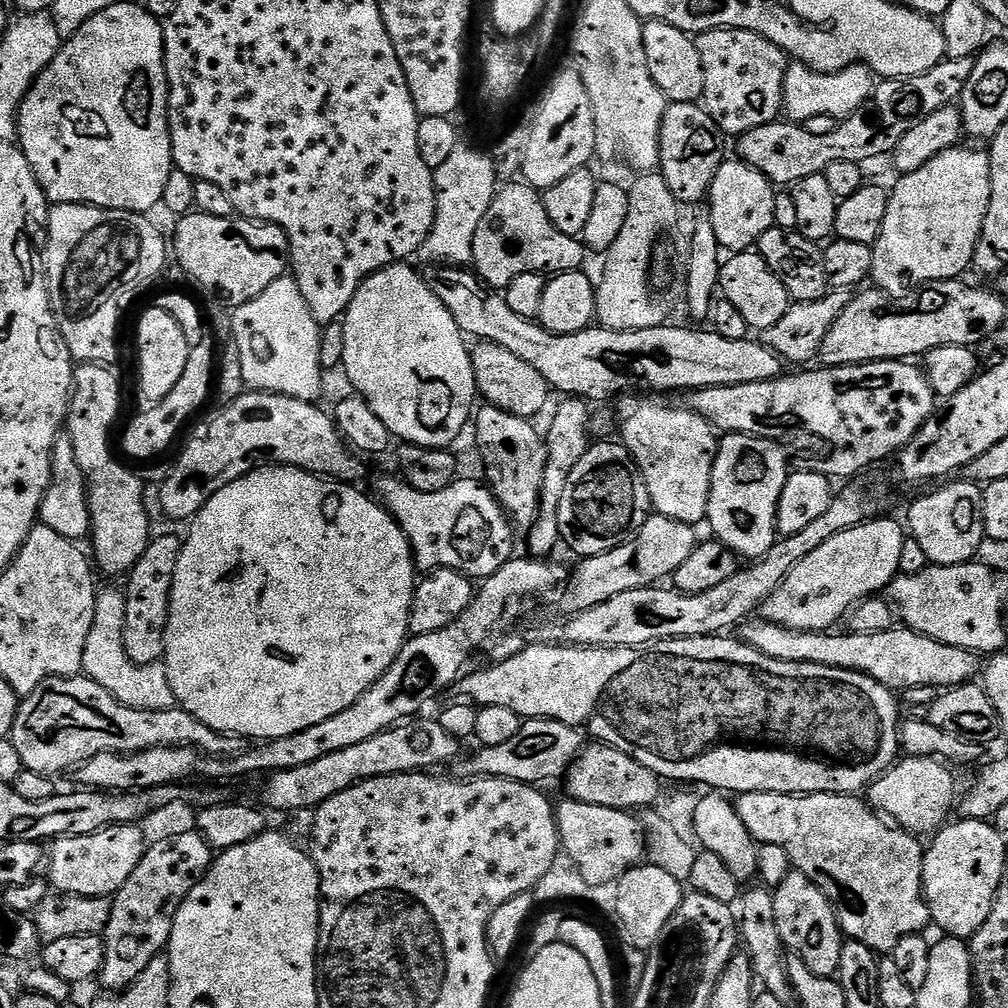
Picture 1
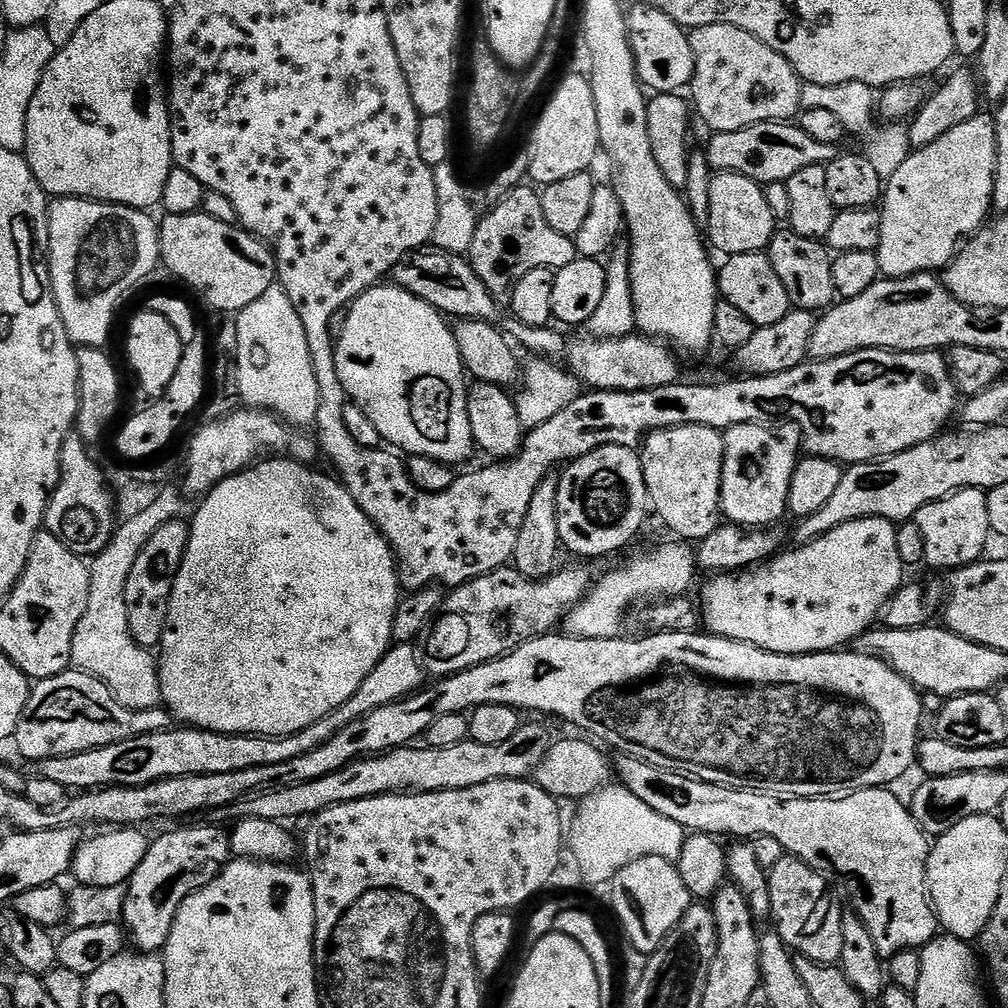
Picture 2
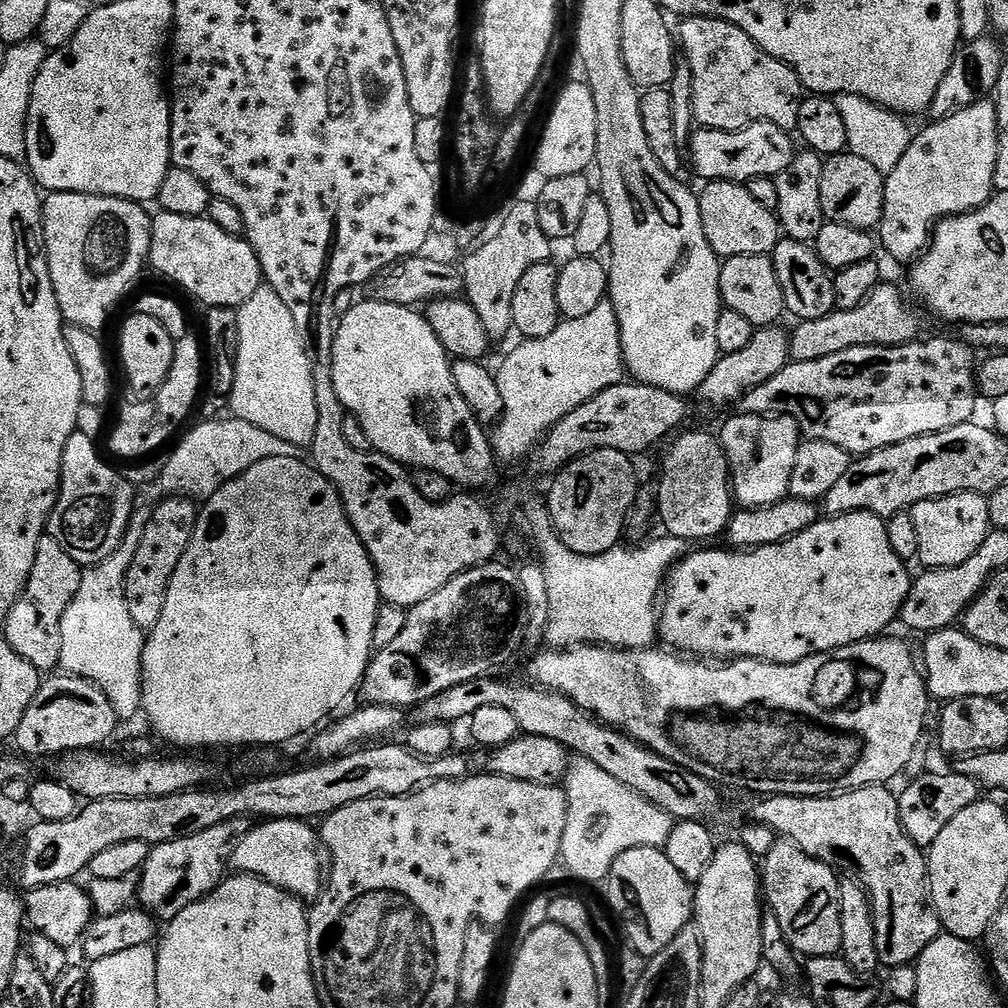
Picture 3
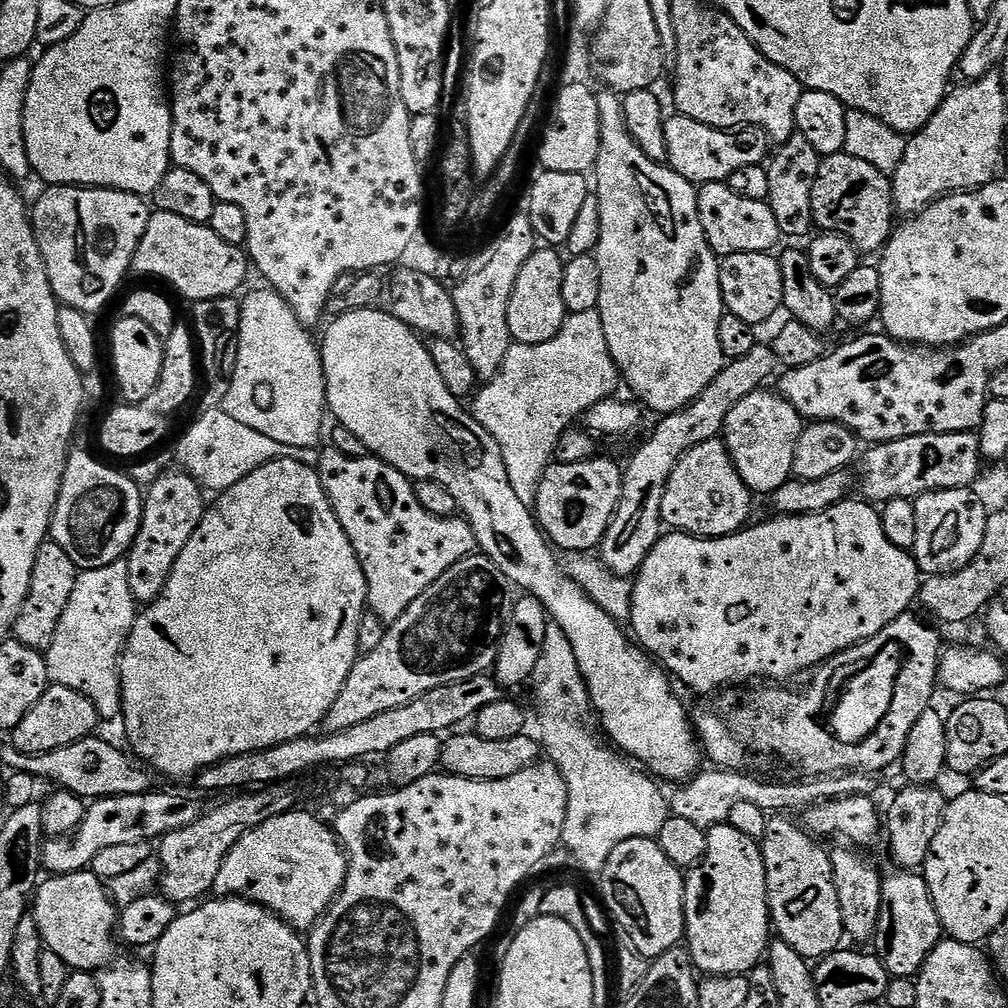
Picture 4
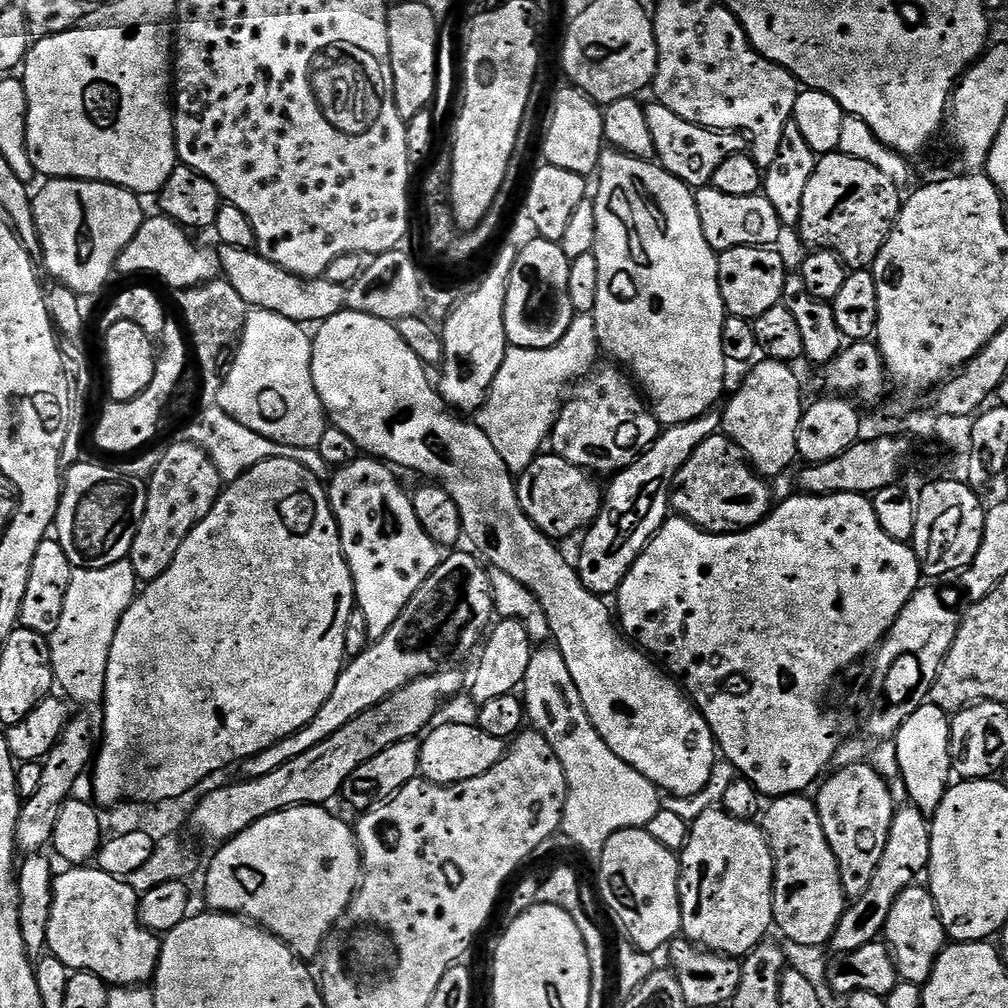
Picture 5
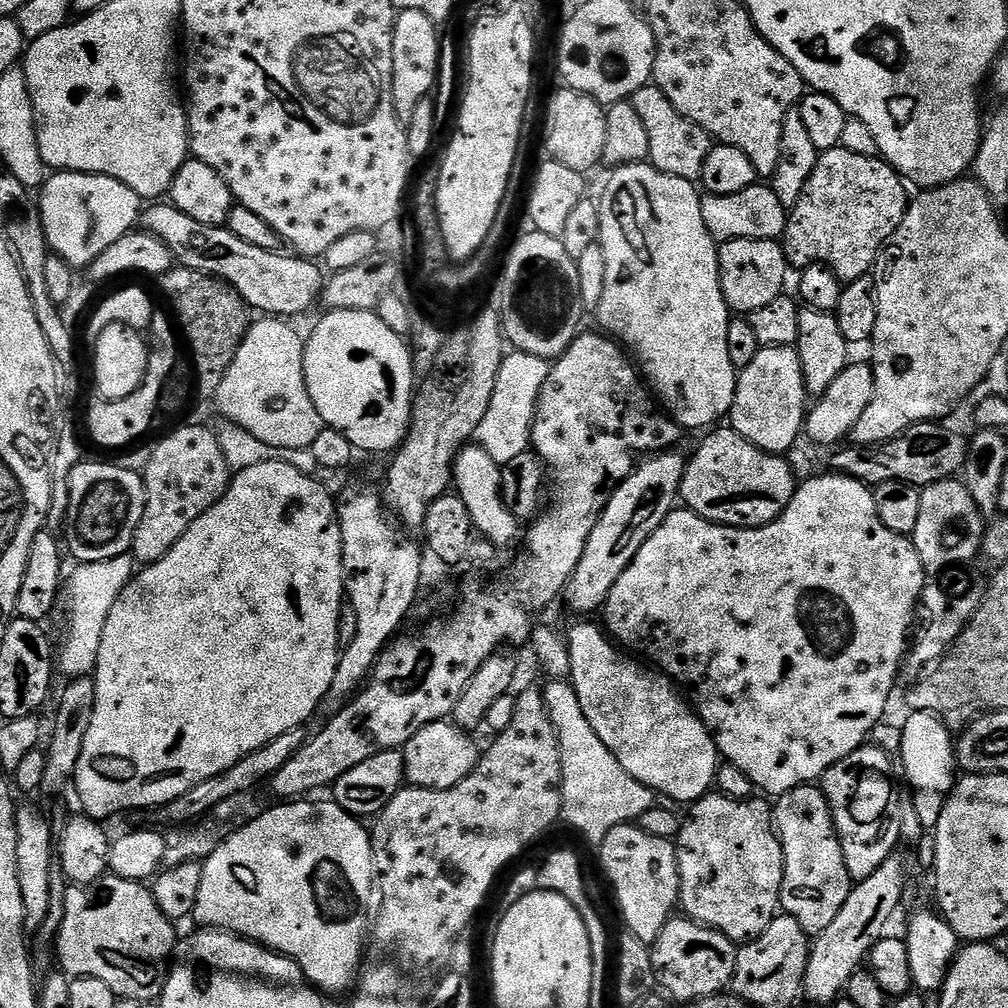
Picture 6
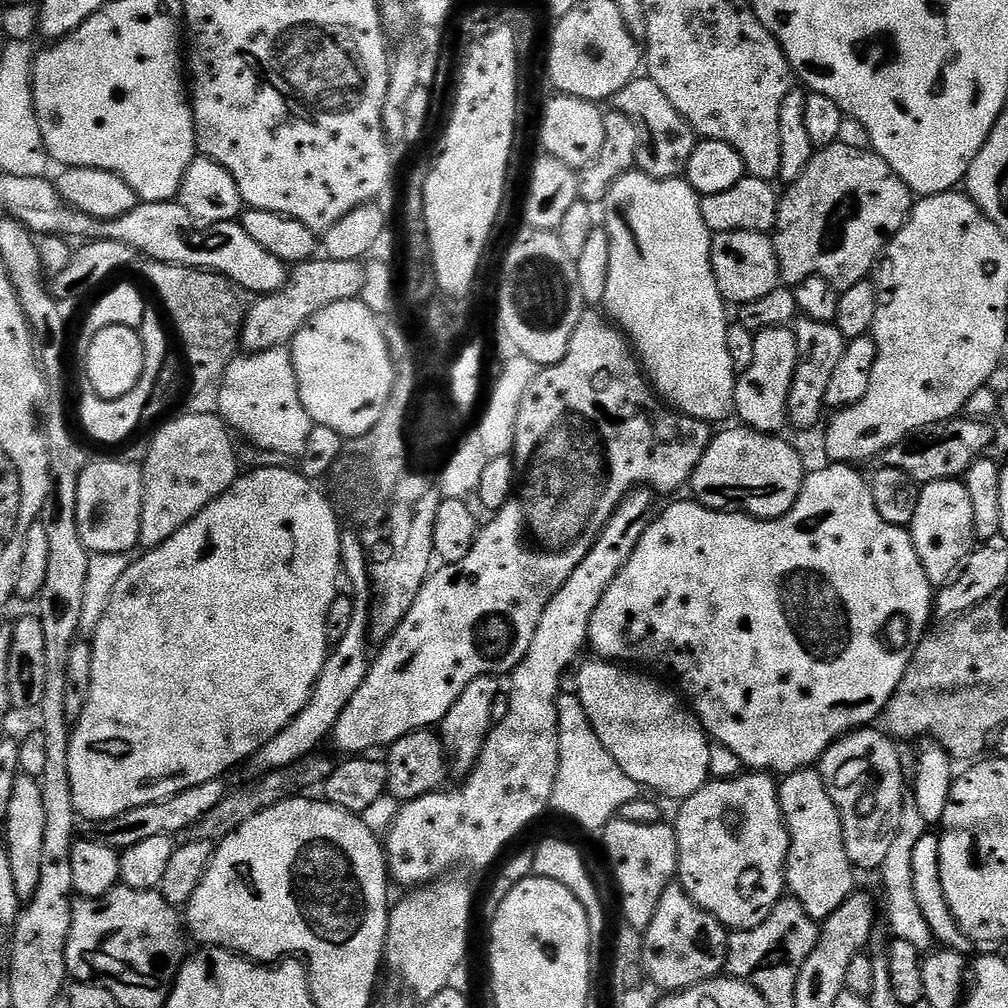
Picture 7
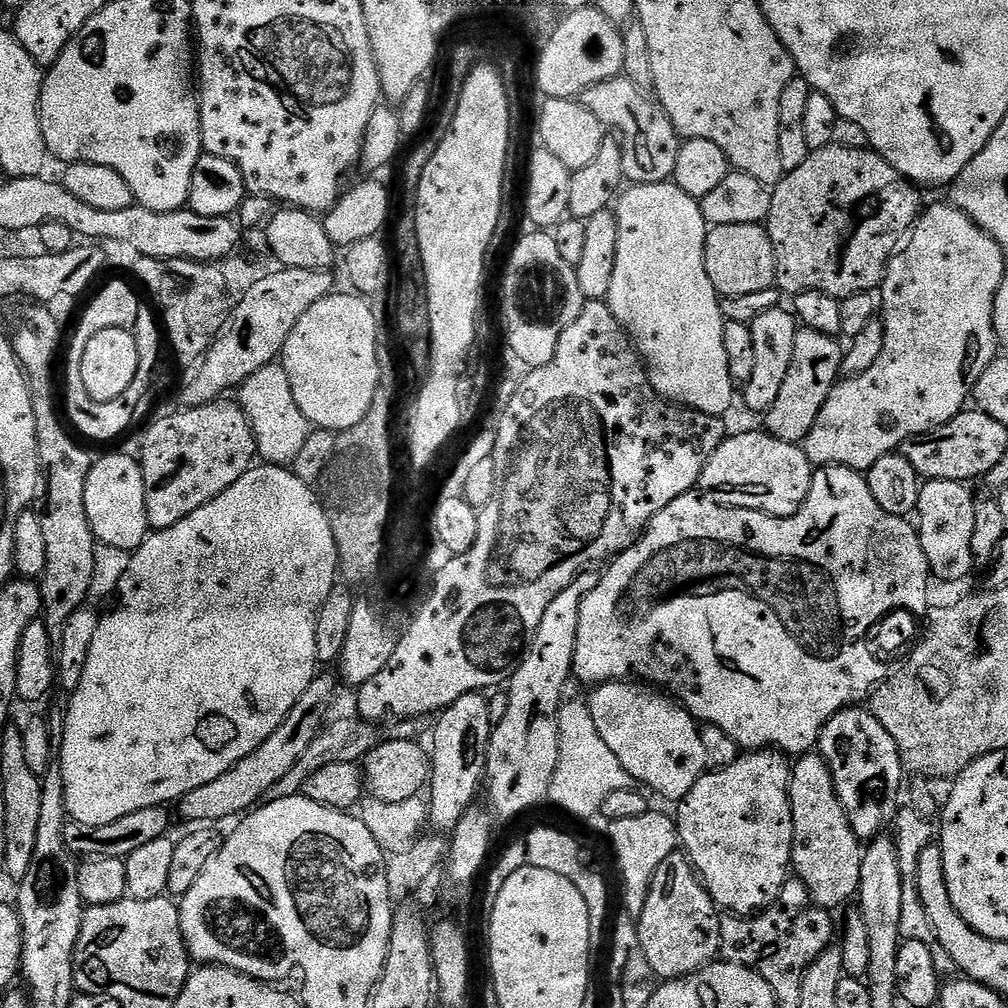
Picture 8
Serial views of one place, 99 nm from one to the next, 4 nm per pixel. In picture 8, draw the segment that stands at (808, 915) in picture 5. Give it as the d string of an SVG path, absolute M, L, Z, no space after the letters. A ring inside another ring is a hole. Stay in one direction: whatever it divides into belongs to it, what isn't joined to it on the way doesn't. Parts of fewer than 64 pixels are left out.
M805 754L791 765L792 777L788 783L788 801L794 822L794 838L792 839L791 871L795 879L806 886L812 901L819 908L833 910L840 908L848 899L855 897L860 891L860 871L862 870L862 842L854 834L846 814L842 810L842 802L834 790L834 778L830 774L828 764L819 754Z

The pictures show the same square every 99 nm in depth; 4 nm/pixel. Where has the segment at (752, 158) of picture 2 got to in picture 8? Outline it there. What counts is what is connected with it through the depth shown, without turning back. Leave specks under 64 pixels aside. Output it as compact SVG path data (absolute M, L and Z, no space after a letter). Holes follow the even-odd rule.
M622 74L610 78L606 82L598 82L590 86L578 97L581 104L602 122L609 133L615 134L620 142L622 150L622 170L625 181L629 185L638 184L663 184L672 180L674 174L674 162L678 162L678 150L682 143L682 137L674 130L674 122L662 110L662 106L657 104L655 99L645 89L634 86Z

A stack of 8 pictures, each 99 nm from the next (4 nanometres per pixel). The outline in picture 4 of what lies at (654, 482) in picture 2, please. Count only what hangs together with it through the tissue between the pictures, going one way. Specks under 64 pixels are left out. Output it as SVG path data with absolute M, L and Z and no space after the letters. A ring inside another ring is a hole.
M717 438L694 446L680 459L678 466L674 466L674 470L670 474L670 482L666 482L666 494L662 494L660 519L669 529L688 532L691 536L707 536L709 538L729 536L739 532L749 523L748 515L752 512L752 500L754 500L754 493L746 486L746 482L742 482L723 439Z

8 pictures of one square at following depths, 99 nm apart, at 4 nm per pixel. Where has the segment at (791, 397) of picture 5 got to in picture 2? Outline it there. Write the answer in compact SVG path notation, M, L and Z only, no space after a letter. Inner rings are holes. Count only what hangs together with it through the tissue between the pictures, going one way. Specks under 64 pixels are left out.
M780 422L775 426L767 423L739 424L727 429L723 437L724 465L720 491L723 519L746 529L779 525L776 523L788 512L790 478L802 456L800 427L791 422Z

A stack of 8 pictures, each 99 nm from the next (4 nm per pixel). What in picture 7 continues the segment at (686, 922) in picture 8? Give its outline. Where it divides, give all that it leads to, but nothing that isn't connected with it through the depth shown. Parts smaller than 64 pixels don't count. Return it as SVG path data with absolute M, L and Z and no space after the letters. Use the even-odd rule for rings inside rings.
M673 882L658 898L658 910L654 910L654 918L650 918L650 926L642 932L644 972L664 994L685 992L686 989L698 986L702 982L717 979L725 971L728 963L729 935L729 929L719 924L706 910L699 908L688 897L686 890L679 882Z

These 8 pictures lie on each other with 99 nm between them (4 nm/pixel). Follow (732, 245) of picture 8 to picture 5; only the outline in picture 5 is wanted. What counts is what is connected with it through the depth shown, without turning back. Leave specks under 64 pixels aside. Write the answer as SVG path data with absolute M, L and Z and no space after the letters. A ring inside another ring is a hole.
M738 246L719 253L718 286L722 290L722 302L727 315L754 321L783 301L790 272L784 269L783 254L776 250L772 246Z

